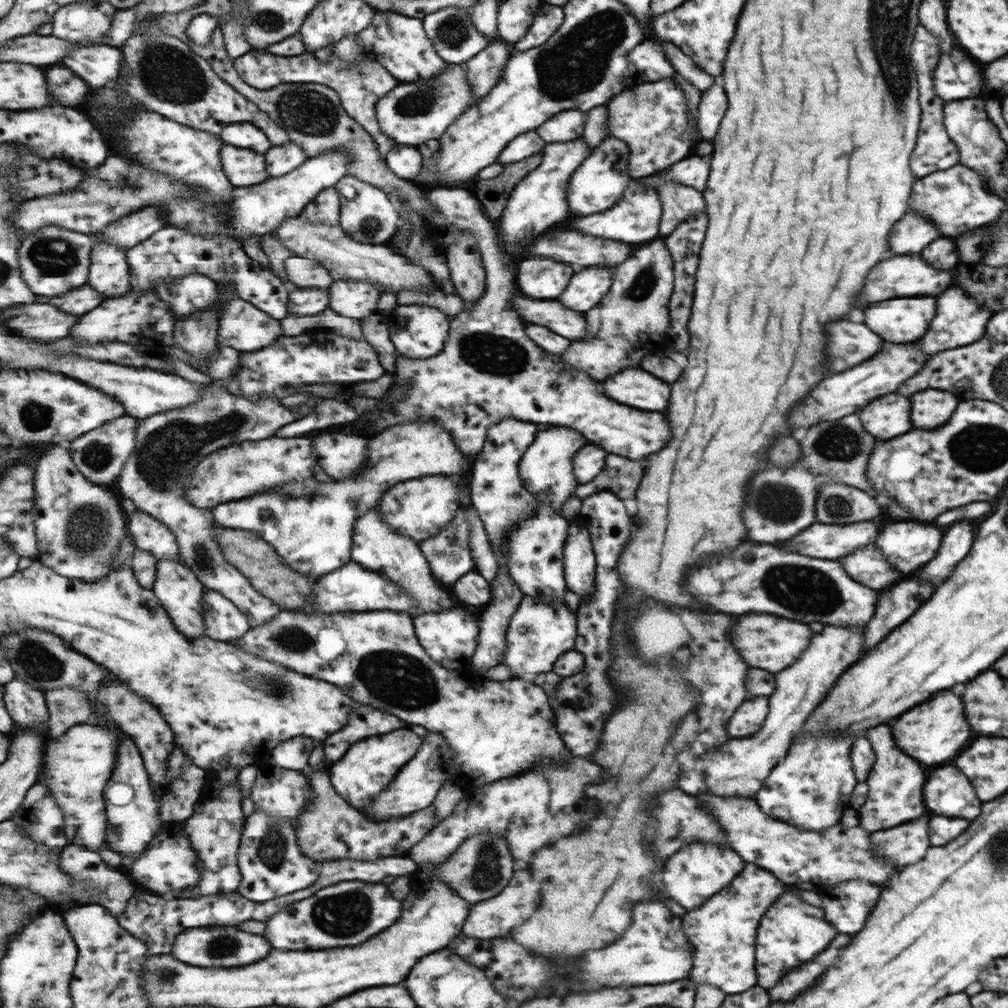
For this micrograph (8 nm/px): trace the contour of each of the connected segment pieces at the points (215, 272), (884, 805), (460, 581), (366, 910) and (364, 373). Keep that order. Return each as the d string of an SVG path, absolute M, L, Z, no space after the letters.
M166 226L144 240L141 244L128 249L128 263L131 273L132 292L156 289L158 280L173 280L188 274L206 274L215 282L232 284L239 298L259 306L275 316L287 318L290 293L283 286L281 278L271 269L261 266L261 262L249 258L243 250L241 241L231 236L195 236L182 228Z
M887 724L873 728L873 732L867 732L864 736L870 742L874 763L864 780L868 791L865 802L857 809L857 825L867 832L893 828L903 822L915 820L923 816L925 812L925 806L921 800L921 786L925 782L925 774L915 760L911 760L909 756L905 756L901 750L895 748L895 742L891 740L891 728L885 728L885 726Z
M474 570L463 573L450 588L457 604L478 606L490 601L487 582Z
M347 880L319 889L311 898L277 912L271 920L267 920L265 936L269 936L269 942L281 950L321 950L355 946L396 924L401 912L403 906L397 898L393 898L389 886L380 882Z
M319 331L317 343L309 336L287 338L281 336L277 344L263 348L259 352L243 353L241 366L234 374L239 380L241 390L245 396L263 396L271 394L277 388L289 384L315 384L315 382L363 382L363 380L377 380L385 374L385 368L379 362L379 354L367 340L347 340L326 331Z

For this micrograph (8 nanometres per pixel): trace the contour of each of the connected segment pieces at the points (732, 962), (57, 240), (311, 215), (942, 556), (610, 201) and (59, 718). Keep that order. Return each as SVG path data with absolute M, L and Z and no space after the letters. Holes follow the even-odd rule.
M744 863L744 868L727 887L717 891L702 907L685 912L685 936L693 944L693 972L689 980L695 984L711 984L725 994L737 994L755 986L756 930L765 912L783 894L785 884L759 865Z
M49 226L45 228L45 232L41 232L40 228L36 234L27 236L19 248L23 280L35 294L41 294L41 296L59 296L87 284L91 252L97 243L96 240L94 233L89 236L83 232L73 232L73 230L69 232L57 226ZM39 260L41 260L41 268L39 268Z
M336 187L325 188L317 198L305 207L301 218L309 224L341 225L341 193Z
M957 519L944 528L943 542L945 544L941 544L941 552L937 552L935 560L929 560L929 564L925 564L925 568L921 568L915 574L915 578L931 580L933 584L941 584L949 576L951 568L971 550L976 528L969 524L975 523L967 519Z
M611 136L611 138L604 138L597 148L591 150L591 156L587 156L585 164L577 168L577 176L569 180L569 212L577 216L603 212L621 198L621 192L629 182L628 147L625 141Z
M59 688L46 693L50 719L48 734L51 738L65 736L70 728L90 722L94 709L87 695L78 688Z

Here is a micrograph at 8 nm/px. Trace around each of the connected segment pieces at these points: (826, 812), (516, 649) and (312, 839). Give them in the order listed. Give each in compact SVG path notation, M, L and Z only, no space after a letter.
M805 732L803 738L793 740L789 756L769 776L769 784L756 792L755 800L763 814L776 818L801 830L825 830L838 823L842 812L849 807L849 795L855 783L850 761L850 746L856 736L827 736L835 732Z
M522 597L516 607L504 639L507 648L504 650L500 664L505 664L513 679L525 674L541 674L552 670L554 663L564 652L575 648L576 615L565 605L563 600L532 599Z
M307 768L304 774L309 777L314 794L312 802L304 808L304 812L298 818L296 831L302 851L315 862L329 862L343 858L379 860L386 856L404 856L408 850L411 850L411 846L421 842L421 838L436 825L432 804L400 819L383 822L367 820L365 813L355 810L355 807L336 791L329 774L310 768Z

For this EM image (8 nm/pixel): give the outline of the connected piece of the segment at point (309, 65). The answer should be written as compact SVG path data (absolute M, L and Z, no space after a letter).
M252 49L251 52L236 58L234 64L238 72L241 72L240 76L245 76L244 80L247 84L253 84L255 88L261 90L271 90L287 83L317 83L331 87L339 93L349 116L372 134L385 160L391 149L397 145L397 142L381 130L377 120L376 104L401 83L380 62L368 59L362 62L360 69L356 69L343 62L338 56L331 55L328 61L322 62L309 52L299 56L275 56L267 50Z

